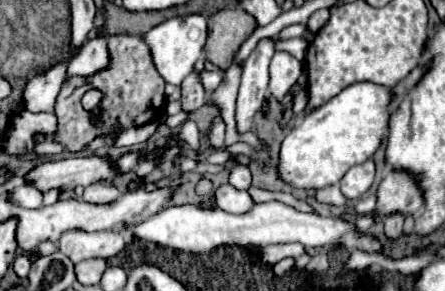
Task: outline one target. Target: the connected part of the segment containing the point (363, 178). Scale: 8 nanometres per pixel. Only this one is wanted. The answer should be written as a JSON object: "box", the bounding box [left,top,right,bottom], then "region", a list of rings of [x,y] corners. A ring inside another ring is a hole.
{"box":[339,159,375,199],"region":[[[371,159],[365,161],[365,163],[361,163],[361,165],[355,165],[339,181],[341,193],[347,199],[359,199],[371,187],[373,177],[375,177],[375,165],[373,165]]]}

